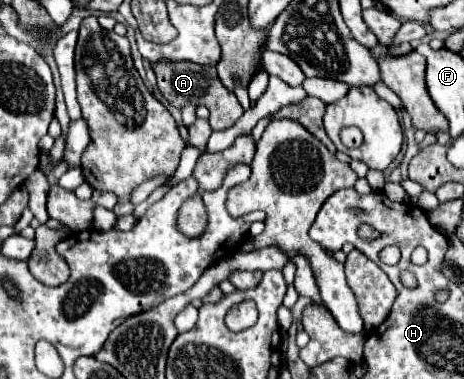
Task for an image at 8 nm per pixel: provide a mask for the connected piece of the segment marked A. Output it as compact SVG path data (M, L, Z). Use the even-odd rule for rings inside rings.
M157 61L153 63L153 71L157 77L157 87L163 93L163 97L177 109L185 105L205 105L211 111L209 123L213 129L227 129L231 127L241 115L243 107L237 101L235 93L231 93L217 75L217 69L213 65L199 65L193 61Z

